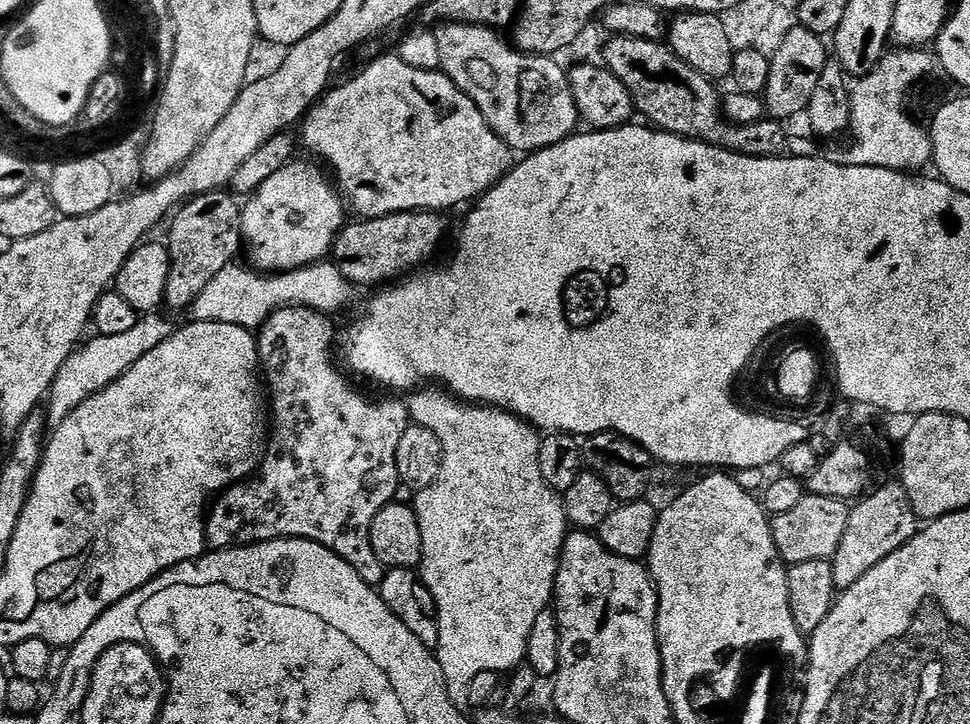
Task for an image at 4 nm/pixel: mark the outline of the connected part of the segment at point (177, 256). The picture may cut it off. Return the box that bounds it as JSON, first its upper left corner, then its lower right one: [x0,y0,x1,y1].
[164,190,241,309]

